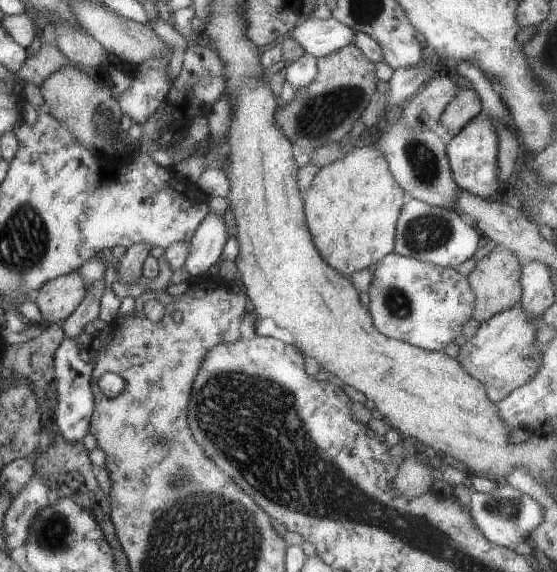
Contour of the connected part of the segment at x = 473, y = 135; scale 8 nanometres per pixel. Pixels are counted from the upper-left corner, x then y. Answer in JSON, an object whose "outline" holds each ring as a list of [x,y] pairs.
{"outline":[[[488,119],[471,120],[446,145],[447,157],[456,184],[464,192],[474,194],[484,200],[498,198],[504,191],[503,185],[497,177],[498,171],[498,139],[493,126]]]}

